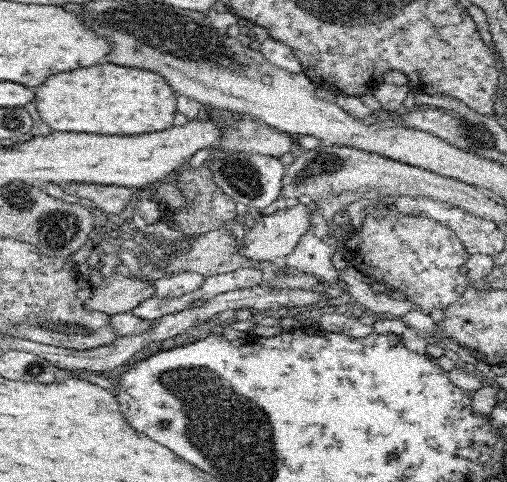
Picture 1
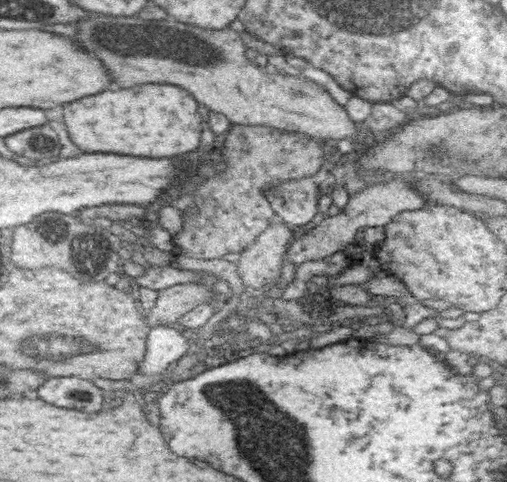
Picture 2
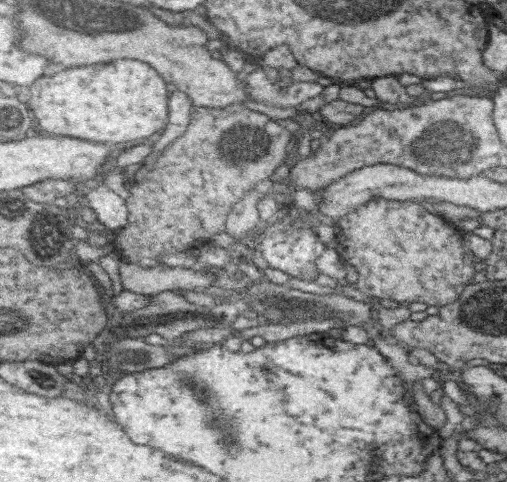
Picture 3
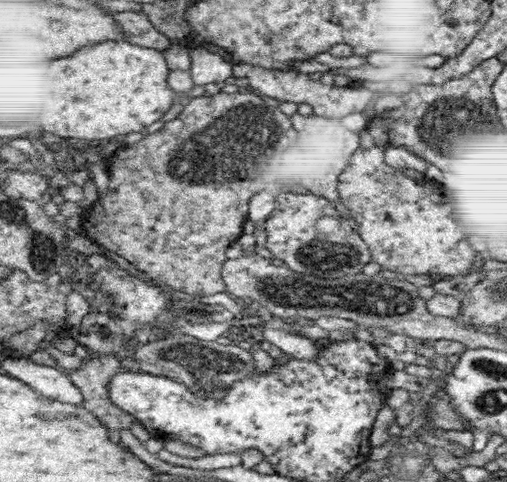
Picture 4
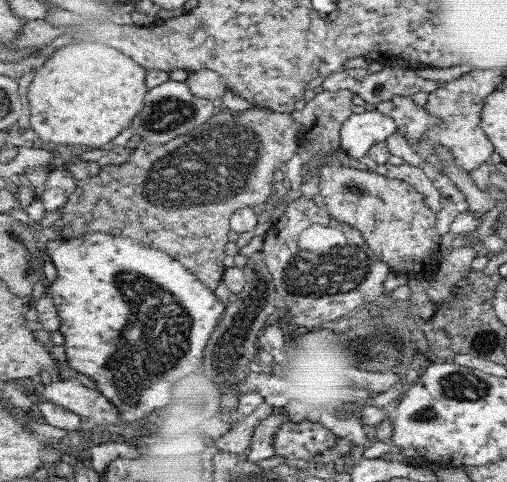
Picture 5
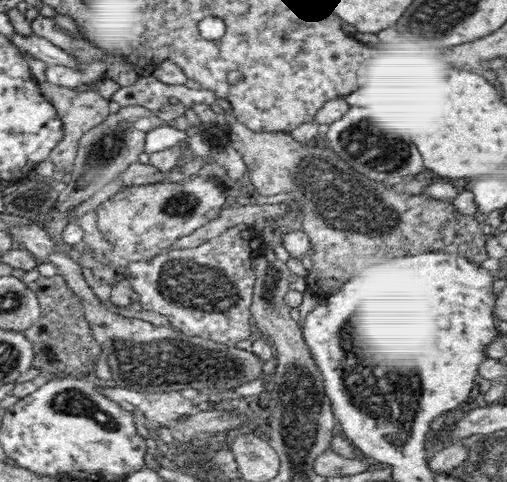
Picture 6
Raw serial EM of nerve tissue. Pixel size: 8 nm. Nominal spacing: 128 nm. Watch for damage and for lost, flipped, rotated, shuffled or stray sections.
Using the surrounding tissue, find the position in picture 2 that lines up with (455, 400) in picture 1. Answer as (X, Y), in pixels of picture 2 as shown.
(500, 403)

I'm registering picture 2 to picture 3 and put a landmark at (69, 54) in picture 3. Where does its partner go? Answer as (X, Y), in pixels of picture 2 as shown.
(98, 76)

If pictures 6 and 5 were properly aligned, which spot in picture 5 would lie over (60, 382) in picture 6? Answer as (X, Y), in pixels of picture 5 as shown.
(467, 369)

